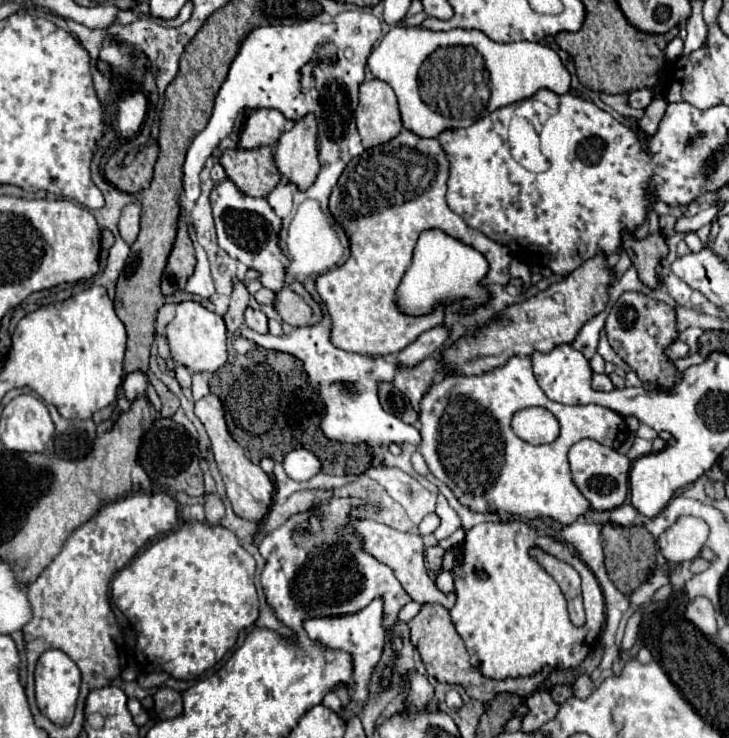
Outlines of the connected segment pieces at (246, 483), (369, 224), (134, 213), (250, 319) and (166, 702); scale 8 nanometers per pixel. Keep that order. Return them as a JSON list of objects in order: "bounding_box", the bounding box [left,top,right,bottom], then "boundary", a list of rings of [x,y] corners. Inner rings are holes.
[{"bounding_box":[195,393,275,523],"boundary":[[[209,393],[201,401],[197,401],[195,403],[195,415],[205,425],[205,431],[209,435],[209,439],[211,439],[211,449],[213,449],[213,455],[215,455],[215,463],[217,463],[219,473],[223,477],[223,483],[225,483],[225,489],[227,489],[227,499],[231,501],[231,507],[233,507],[235,515],[239,515],[241,519],[255,521],[255,523],[263,521],[265,515],[269,513],[275,487],[273,487],[269,475],[259,465],[253,465],[245,457],[245,451],[241,449],[241,445],[229,435],[223,405],[221,405],[219,397]]]},{"bounding_box":[315,129,509,357],"boundary":[[[407,129],[389,143],[373,147],[361,157],[353,157],[341,173],[329,197],[329,213],[345,231],[351,257],[315,279],[315,289],[331,315],[331,343],[335,347],[375,357],[395,355],[423,331],[443,323],[443,307],[435,307],[433,315],[425,317],[409,317],[395,309],[395,289],[411,265],[413,247],[425,229],[443,229],[479,249],[489,261],[489,273],[483,283],[507,285],[509,249],[471,229],[449,209],[445,199],[447,177],[449,161],[439,141],[419,137]]]},{"bounding_box":[119,203,141,245],"boundary":[[[127,203],[121,219],[119,219],[119,233],[121,237],[131,245],[137,239],[139,233],[139,215],[141,215],[141,207],[139,203]]]},{"bounding_box":[245,307,267,333],"boundary":[[[247,307],[245,309],[245,325],[251,327],[253,331],[257,331],[257,333],[267,333],[267,317],[261,309]]]},{"bounding_box":[155,687,183,719],"boundary":[[[161,687],[155,693],[155,713],[159,719],[173,719],[183,713],[183,699],[181,693],[169,687]]]}]

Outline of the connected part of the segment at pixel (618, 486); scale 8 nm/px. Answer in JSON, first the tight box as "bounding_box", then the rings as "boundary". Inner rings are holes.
{"bounding_box":[569,439,631,511],"boundary":[[[581,439],[569,449],[569,463],[579,491],[587,497],[593,509],[607,511],[619,507],[625,501],[629,491],[629,471],[631,471],[631,461],[627,455],[621,455],[615,449],[605,447],[593,439]]]}

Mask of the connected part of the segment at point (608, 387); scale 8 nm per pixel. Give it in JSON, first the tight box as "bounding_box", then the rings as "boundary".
{"bounding_box":[593,373,613,391],"boundary":[[[593,373],[593,389],[595,391],[613,391],[613,383],[611,383],[611,379],[603,373],[603,375],[599,375],[599,373]]]}

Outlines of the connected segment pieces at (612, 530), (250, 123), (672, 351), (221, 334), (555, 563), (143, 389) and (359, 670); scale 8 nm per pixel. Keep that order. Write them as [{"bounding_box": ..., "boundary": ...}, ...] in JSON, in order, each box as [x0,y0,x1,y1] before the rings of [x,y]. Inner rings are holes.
[{"bounding_box":[603,525,655,595],"boundary":[[[607,525],[603,537],[603,551],[605,551],[607,575],[625,595],[631,595],[641,583],[645,583],[655,569],[655,543],[651,533],[641,525],[631,525],[631,527]]]},{"bounding_box":[239,109,285,149],"boundary":[[[255,109],[241,131],[239,145],[243,149],[255,149],[261,145],[275,145],[285,131],[285,115],[277,109]]]},{"bounding_box":[665,341,689,361],"boundary":[[[675,341],[673,345],[667,347],[665,353],[667,353],[667,357],[671,357],[673,361],[675,361],[675,359],[683,359],[683,357],[687,357],[687,353],[689,353],[689,345],[683,343],[683,341]]]},{"bounding_box":[167,301,227,373],"boundary":[[[183,301],[177,305],[175,317],[167,323],[167,343],[173,361],[185,365],[191,373],[215,373],[227,361],[227,335],[223,319],[205,309],[201,303]]]},{"bounding_box":[529,547,585,627],"boundary":[[[531,547],[529,555],[557,581],[557,585],[561,587],[567,607],[569,607],[569,615],[571,615],[571,623],[575,627],[581,627],[585,623],[585,611],[583,611],[583,597],[581,597],[581,579],[579,573],[565,561],[541,551],[539,547]]]},{"bounding_box":[123,373,147,403],"boundary":[[[131,373],[123,381],[123,391],[125,391],[127,399],[133,403],[135,399],[147,395],[147,379],[141,373]]]},{"bounding_box":[305,599,385,703],"boundary":[[[381,599],[371,601],[363,611],[357,615],[345,615],[345,617],[327,617],[327,619],[309,619],[305,621],[305,631],[307,635],[331,649],[343,649],[349,651],[353,657],[353,679],[355,679],[355,689],[351,693],[351,699],[357,703],[367,701],[369,695],[369,681],[375,665],[381,659],[383,647],[385,647],[385,629],[381,627],[383,621],[383,603]]]}]

